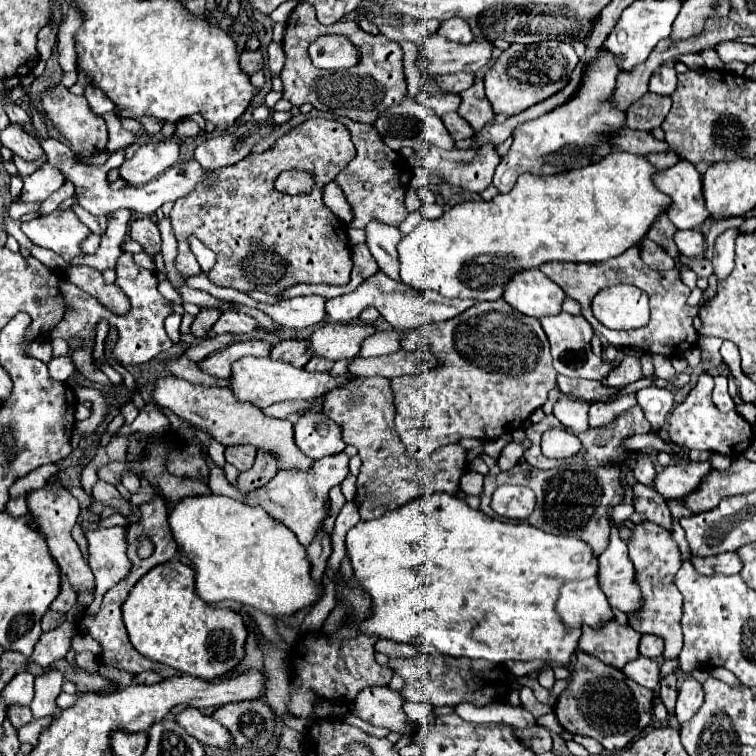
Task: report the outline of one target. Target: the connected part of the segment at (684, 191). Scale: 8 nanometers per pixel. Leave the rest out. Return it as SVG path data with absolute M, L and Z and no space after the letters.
M680 160L672 168L658 170L654 182L672 198L666 214L676 228L698 228L710 216L702 196L702 176L694 164Z

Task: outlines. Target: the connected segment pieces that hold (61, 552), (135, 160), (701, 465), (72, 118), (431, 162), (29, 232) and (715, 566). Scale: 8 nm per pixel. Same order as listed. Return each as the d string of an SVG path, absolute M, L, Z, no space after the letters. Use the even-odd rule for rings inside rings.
M44 486L44 488L28 494L28 510L30 510L30 514L34 514L40 530L44 532L48 548L50 548L54 560L58 562L60 570L66 574L72 590L74 592L90 592L94 588L94 576L90 574L90 568L86 566L82 552L72 538L72 526L76 524L76 518L80 512L78 500L64 486Z
M172 138L148 142L142 144L130 160L124 160L122 166L118 166L118 174L130 186L142 186L164 170L168 170L172 164L176 164L178 156L180 148Z
M680 460L678 464L668 464L658 470L654 480L654 490L662 494L662 498L682 498L690 494L690 490L698 488L698 482L712 470L708 462L688 462Z
M54 86L48 88L42 96L42 106L44 106L44 114L58 126L58 130L68 138L70 146L74 152L86 150L86 156L96 154L96 152L104 152L106 144L108 144L108 132L106 132L106 122L102 116L94 114L88 106L88 100L84 96L74 96L68 92L68 88L64 86Z
M486 144L480 150L422 148L420 156L420 166L438 172L448 184L478 194L492 184L494 170L500 164L500 156L492 144Z
M68 208L54 210L48 216L40 216L30 222L22 222L22 232L42 248L50 248L64 260L72 260L80 254L80 242L91 234L76 214Z
M720 554L718 558L692 558L694 568L700 574L724 574L732 576L742 570L742 558L740 554Z

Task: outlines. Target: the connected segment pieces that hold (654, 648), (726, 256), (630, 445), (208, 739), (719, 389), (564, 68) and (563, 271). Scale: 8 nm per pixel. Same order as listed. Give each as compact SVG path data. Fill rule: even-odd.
M650 634L642 636L638 652L640 656L646 656L646 658L660 658L662 656L662 638L652 638Z
M726 230L722 232L716 242L714 242L714 274L718 280L724 280L730 276L730 272L734 270L734 238L738 236L738 230Z
M652 432L628 437L622 442L622 446L629 451L639 451L651 447L657 451L666 450L671 454L675 454L674 446L671 443L664 441Z
M186 708L180 714L174 716L174 720L196 740L208 744L208 746L218 746L218 748L234 748L230 732L224 726L218 726L210 716L202 714L196 708Z
M716 376L716 386L714 386L714 392L712 392L712 400L716 404L716 408L720 412L730 412L734 410L734 402L732 402L732 396L728 394L728 380L724 376Z
M540 42L540 44L512 44L508 50L500 54L496 64L486 72L484 86L486 86L486 98L494 106L494 112L498 114L520 114L522 110L554 96L560 92L568 80L572 70L578 64L578 56L570 44L562 42Z
M638 246L626 250L624 254L610 258L606 262L594 262L594 264L576 264L576 262L546 262L540 266L540 270L554 280L564 292L566 296L574 298L580 308L582 308L582 316L586 316L586 320L592 324L592 328L602 334L612 346L636 346L640 350L650 350L652 354L660 354L666 358L676 358L680 352L690 350L696 344L696 330L692 326L692 320L698 314L698 308L688 306L688 296L690 296L690 288L682 284L682 280L678 278L678 268L668 270L668 272L658 272L658 270L650 270L646 264L642 264L642 260L638 260ZM614 284L634 284L638 288L642 288L648 298L650 298L650 322L642 328L636 330L608 330L606 326L602 326L590 310L590 302L592 298L606 286L614 286Z

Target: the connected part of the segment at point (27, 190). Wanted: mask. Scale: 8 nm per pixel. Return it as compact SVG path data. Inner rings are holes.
M44 162L34 174L21 176L24 190L22 190L22 202L34 202L34 200L46 200L54 190L58 190L64 182L66 176Z

